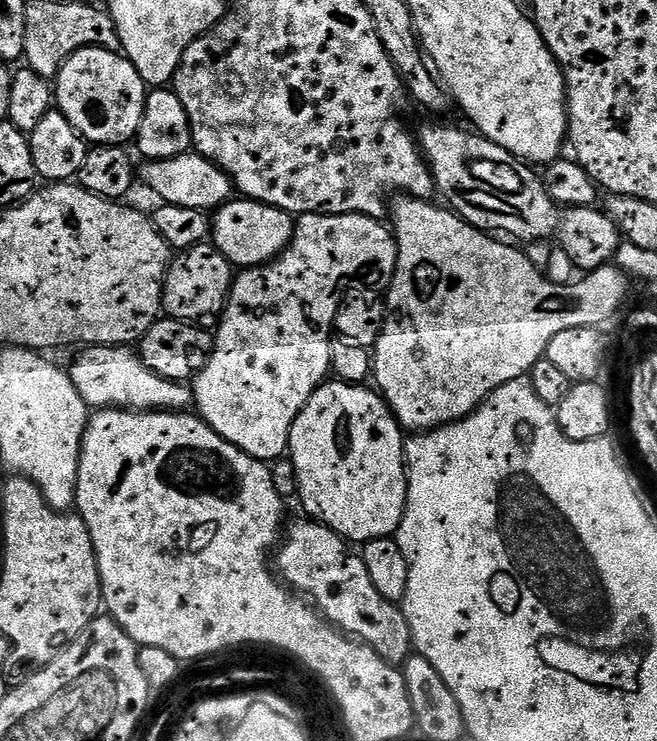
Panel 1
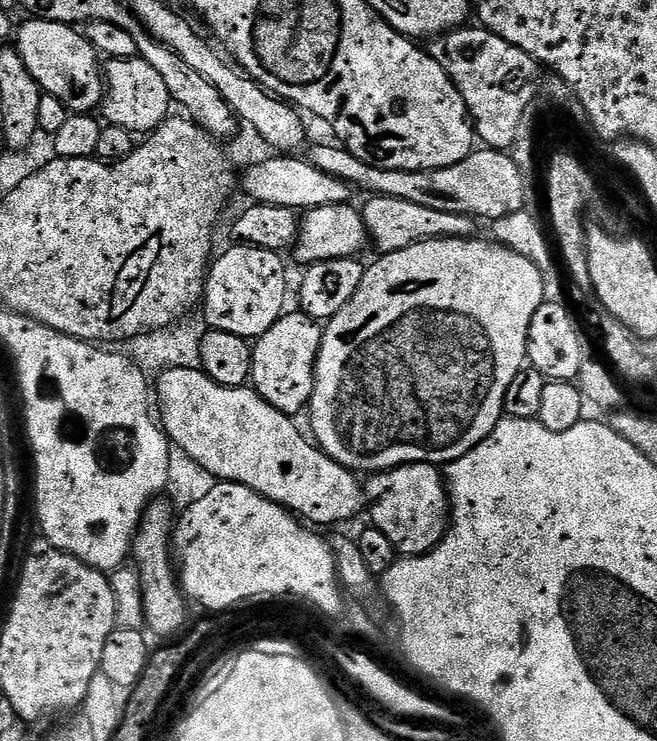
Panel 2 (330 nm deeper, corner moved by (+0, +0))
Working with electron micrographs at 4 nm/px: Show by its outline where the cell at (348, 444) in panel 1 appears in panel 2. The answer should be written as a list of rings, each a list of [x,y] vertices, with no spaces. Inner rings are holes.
[[[405,464],[402,468],[391,468],[388,472],[377,472],[367,477],[363,485],[366,497],[366,516],[369,516],[371,527],[382,530],[386,538],[396,548],[401,557],[425,556],[437,548],[450,523],[450,505],[446,476],[435,464]]]

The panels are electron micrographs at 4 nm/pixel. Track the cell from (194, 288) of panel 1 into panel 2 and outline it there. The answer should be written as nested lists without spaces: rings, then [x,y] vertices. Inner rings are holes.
[[[235,246],[211,261],[204,282],[202,297],[202,319],[211,330],[222,330],[226,334],[238,334],[252,342],[257,336],[266,334],[274,322],[278,322],[286,311],[288,300],[288,276],[284,273],[281,253],[265,248]]]

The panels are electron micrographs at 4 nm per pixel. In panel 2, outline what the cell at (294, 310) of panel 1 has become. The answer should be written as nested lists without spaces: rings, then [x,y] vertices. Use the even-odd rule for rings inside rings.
[[[373,195],[368,205],[363,205],[362,215],[368,228],[371,243],[377,244],[381,253],[397,252],[423,240],[451,240],[473,235],[477,221],[470,216],[450,214],[442,210],[426,210],[426,206],[414,206],[414,202],[402,202],[402,198]]]

